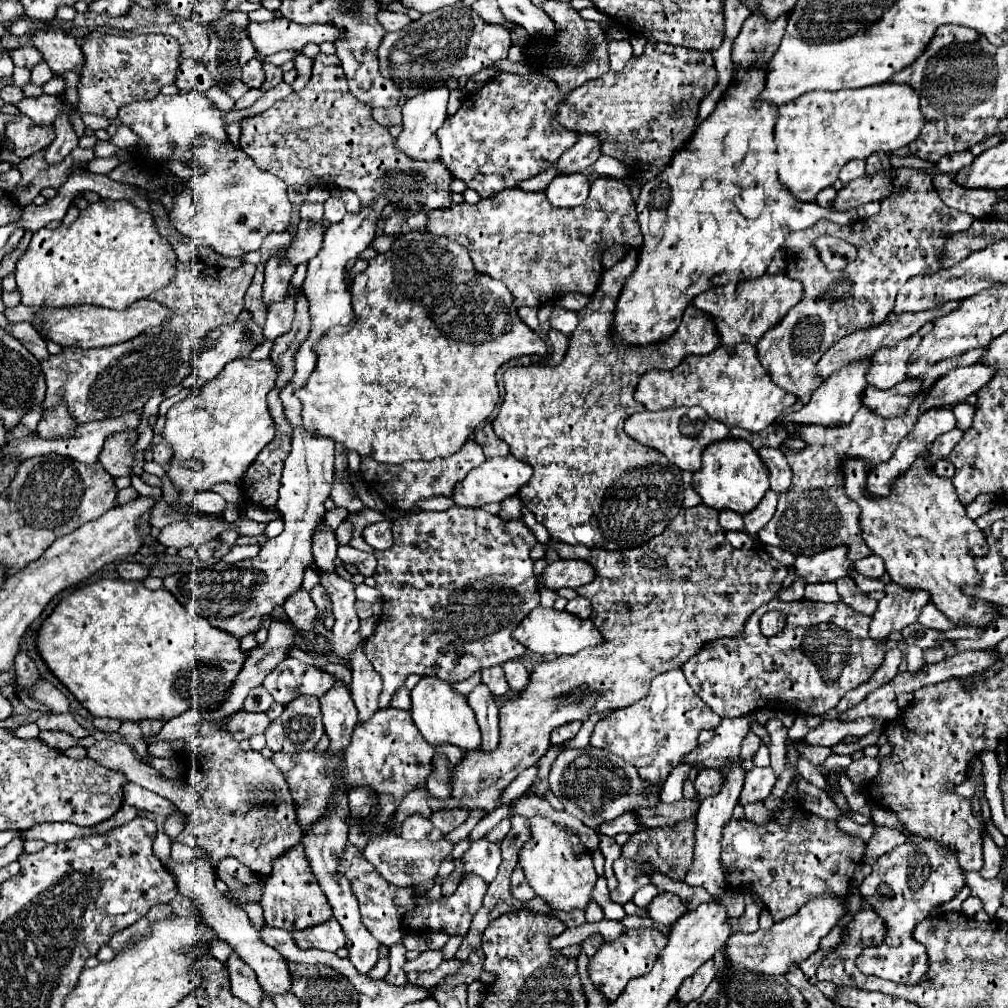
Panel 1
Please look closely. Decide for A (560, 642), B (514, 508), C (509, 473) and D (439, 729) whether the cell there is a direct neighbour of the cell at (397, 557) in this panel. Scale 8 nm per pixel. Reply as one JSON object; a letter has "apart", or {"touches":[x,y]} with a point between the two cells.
{"A":{"touches":[517,625]},"B":{"touches":[508,518]},"C":{"touches":[466,507]},"D":{"touches":[437,677]}}

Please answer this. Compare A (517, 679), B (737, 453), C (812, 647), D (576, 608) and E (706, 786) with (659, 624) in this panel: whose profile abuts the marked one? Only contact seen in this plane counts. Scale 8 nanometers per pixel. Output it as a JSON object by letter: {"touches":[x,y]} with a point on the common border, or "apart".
{"A":{"touches":[526,685]},"B":{"touches":[709,508]},"C":{"touches":[728,637]},"D":{"touches":[590,603]},"E":"apart"}

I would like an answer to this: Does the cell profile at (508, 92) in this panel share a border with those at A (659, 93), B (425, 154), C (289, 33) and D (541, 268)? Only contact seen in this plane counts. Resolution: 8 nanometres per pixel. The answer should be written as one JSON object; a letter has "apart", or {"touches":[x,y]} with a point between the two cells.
{"A":{"touches":[561,122]},"B":{"touches":[438,138]},"C":"apart","D":{"touches":[499,191]}}

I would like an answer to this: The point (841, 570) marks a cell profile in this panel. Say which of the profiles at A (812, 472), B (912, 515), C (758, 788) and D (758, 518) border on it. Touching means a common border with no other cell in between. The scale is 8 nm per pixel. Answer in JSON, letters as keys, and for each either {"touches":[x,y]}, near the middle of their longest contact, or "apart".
{"A":{"touches":[828,549]},"B":"apart","C":"apart","D":"apart"}

